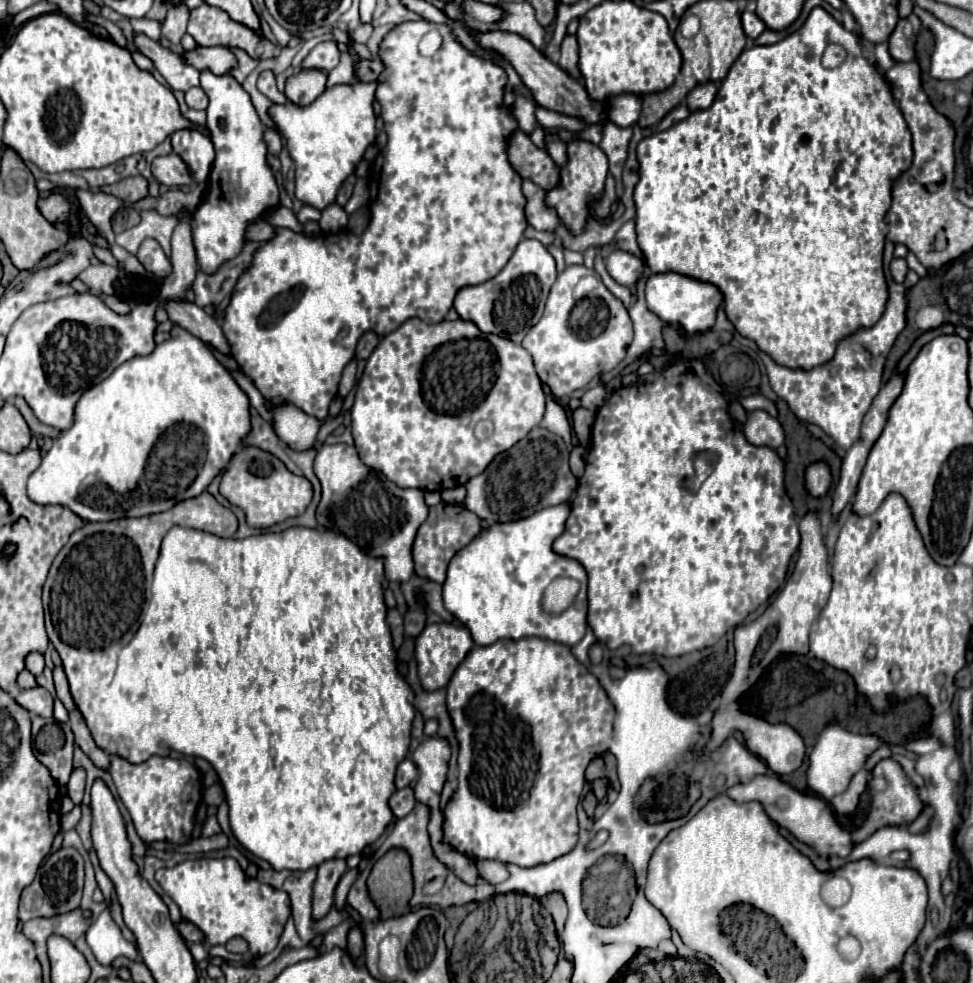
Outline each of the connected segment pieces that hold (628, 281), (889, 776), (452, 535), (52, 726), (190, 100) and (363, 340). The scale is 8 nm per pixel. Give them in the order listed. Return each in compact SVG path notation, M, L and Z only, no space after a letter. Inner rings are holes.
M614 250L606 256L606 270L610 272L610 276L622 284L622 286L636 286L638 280L642 278L642 272L644 272L644 260L630 254L630 252L624 252L624 250Z
M886 758L880 760L872 772L876 772L876 776L886 776L888 788L884 792L870 792L872 804L860 828L878 830L882 826L910 824L924 806L916 794L916 788L906 778L902 766L892 758Z
M440 502L436 506L430 506L430 514L424 520L424 524L420 526L416 542L414 542L414 552L412 552L414 554L414 572L422 578L442 584L446 578L446 566L448 566L450 558L462 546L466 546L466 542L470 542L474 538L474 534L478 534L478 530L482 530L480 518L476 514L470 514L470 510L466 510L462 504Z
M32 718L32 742L34 756L50 770L50 776L64 786L72 774L72 750L74 734L68 724L60 724L54 718Z
M190 88L186 92L186 104L196 110L206 110L208 108L208 98L202 88Z
M364 332L360 336L360 340L358 340L356 358L358 360L366 360L372 354L372 350L376 348L376 344L378 344L378 336L374 332Z

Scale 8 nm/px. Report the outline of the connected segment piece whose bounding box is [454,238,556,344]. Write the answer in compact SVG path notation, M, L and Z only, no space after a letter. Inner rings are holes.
M520 240L508 264L490 280L464 286L458 290L454 308L460 318L474 322L482 332L508 338L512 342L522 342L526 330L534 326L544 312L544 304L550 292L550 286L556 280L556 262L544 244L538 240Z

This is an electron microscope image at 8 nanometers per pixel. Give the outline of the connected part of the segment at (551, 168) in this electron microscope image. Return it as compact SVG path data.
M514 132L508 146L508 158L522 178L534 180L544 190L552 190L560 182L560 168L544 148L532 144L524 132Z

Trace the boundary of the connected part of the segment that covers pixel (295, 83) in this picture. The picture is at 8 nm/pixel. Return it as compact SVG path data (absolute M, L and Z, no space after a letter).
M318 68L298 70L296 74L292 74L286 80L284 94L290 102L294 102L298 106L306 106L306 104L314 102L326 90L326 78L328 78L328 74Z

